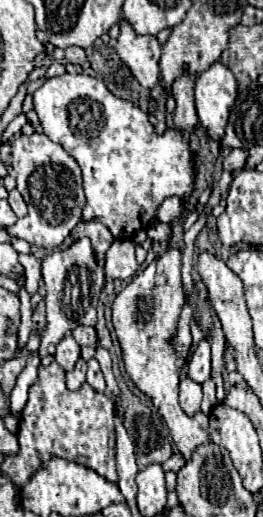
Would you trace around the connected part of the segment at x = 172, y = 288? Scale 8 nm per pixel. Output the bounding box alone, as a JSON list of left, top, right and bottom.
[112,248,208,460]

